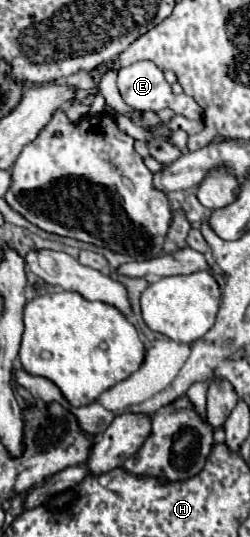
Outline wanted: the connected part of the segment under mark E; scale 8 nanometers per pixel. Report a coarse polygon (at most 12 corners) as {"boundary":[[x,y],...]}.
{"boundary":[[151,61],[121,69],[117,87],[135,111],[170,108],[189,119],[204,111],[184,94],[173,95]]}

